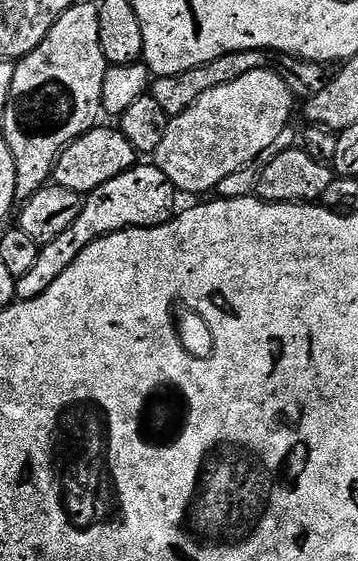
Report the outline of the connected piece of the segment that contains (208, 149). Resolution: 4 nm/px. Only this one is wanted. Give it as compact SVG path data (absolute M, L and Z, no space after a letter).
M272 68L247 71L247 75L239 75L239 79L223 83L223 87L211 87L211 91L207 91L207 95L199 95L197 102L187 107L183 115L172 118L167 135L163 135L163 143L159 143L157 148L155 163L182 194L212 194L223 179L235 172L248 170L253 160L263 158L267 147L282 134L284 128L291 125L289 116L293 113L293 104L292 91Z

